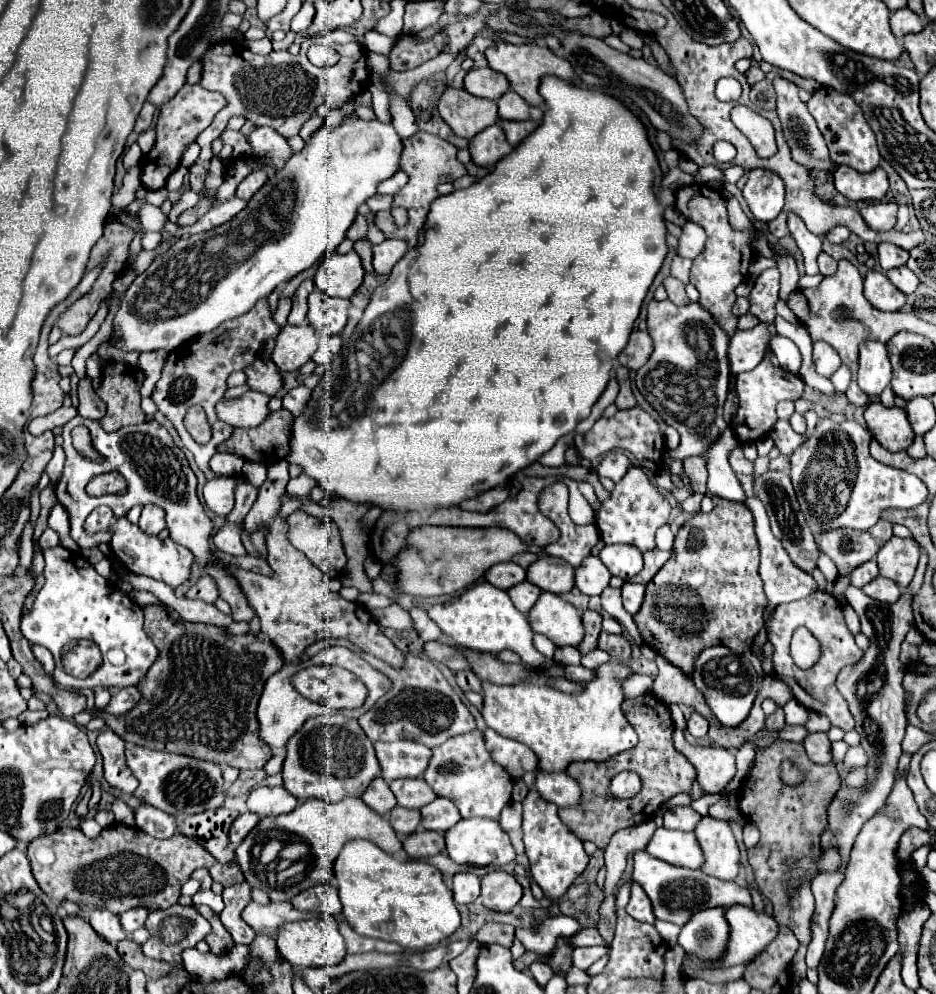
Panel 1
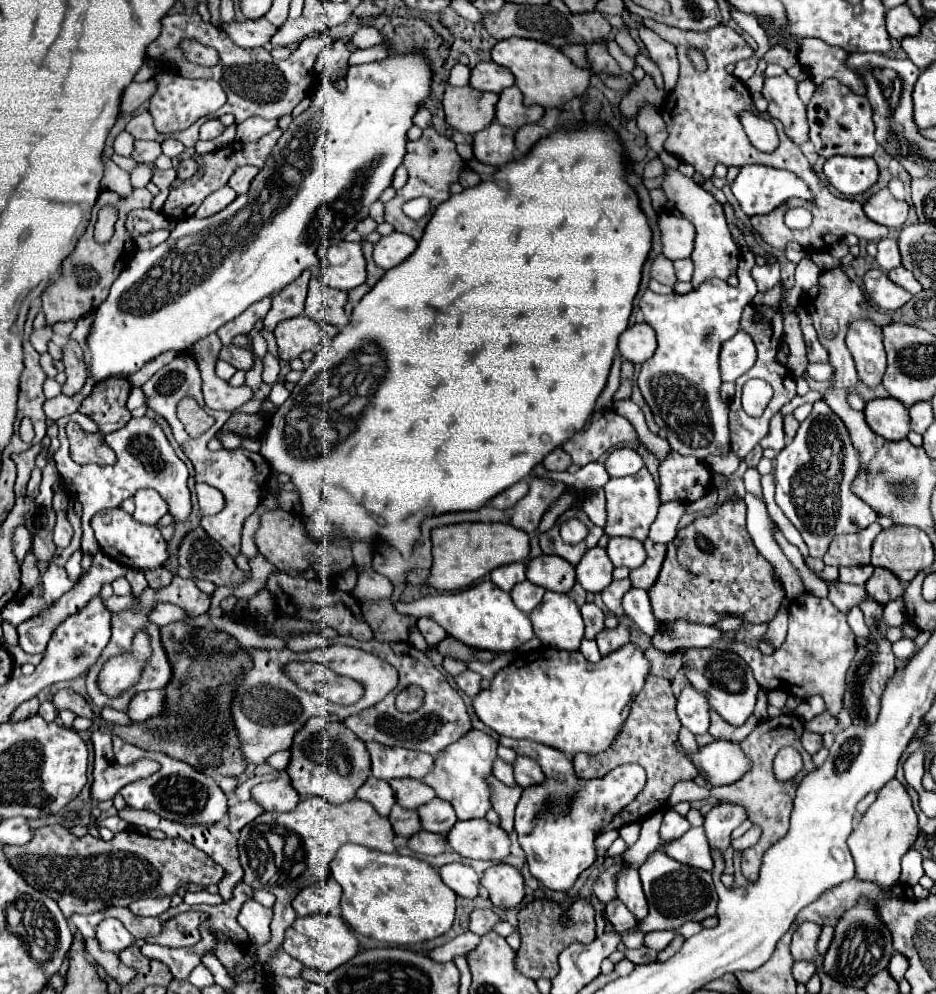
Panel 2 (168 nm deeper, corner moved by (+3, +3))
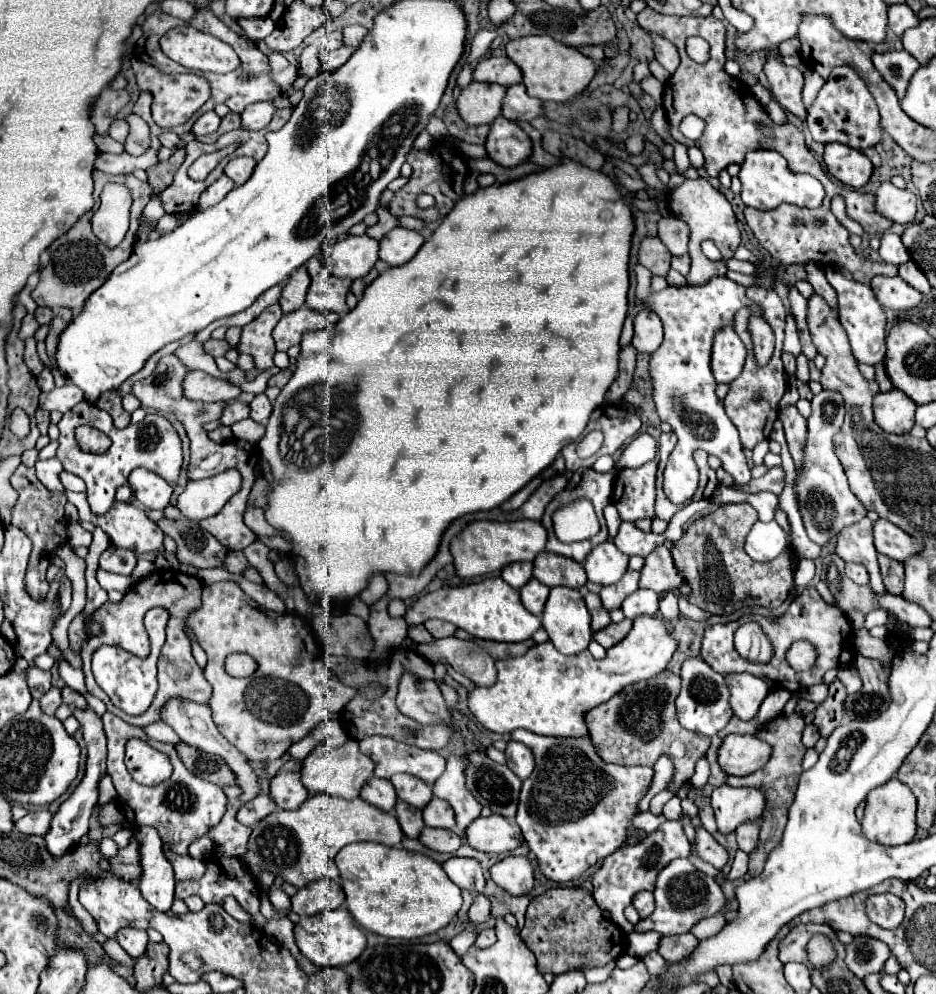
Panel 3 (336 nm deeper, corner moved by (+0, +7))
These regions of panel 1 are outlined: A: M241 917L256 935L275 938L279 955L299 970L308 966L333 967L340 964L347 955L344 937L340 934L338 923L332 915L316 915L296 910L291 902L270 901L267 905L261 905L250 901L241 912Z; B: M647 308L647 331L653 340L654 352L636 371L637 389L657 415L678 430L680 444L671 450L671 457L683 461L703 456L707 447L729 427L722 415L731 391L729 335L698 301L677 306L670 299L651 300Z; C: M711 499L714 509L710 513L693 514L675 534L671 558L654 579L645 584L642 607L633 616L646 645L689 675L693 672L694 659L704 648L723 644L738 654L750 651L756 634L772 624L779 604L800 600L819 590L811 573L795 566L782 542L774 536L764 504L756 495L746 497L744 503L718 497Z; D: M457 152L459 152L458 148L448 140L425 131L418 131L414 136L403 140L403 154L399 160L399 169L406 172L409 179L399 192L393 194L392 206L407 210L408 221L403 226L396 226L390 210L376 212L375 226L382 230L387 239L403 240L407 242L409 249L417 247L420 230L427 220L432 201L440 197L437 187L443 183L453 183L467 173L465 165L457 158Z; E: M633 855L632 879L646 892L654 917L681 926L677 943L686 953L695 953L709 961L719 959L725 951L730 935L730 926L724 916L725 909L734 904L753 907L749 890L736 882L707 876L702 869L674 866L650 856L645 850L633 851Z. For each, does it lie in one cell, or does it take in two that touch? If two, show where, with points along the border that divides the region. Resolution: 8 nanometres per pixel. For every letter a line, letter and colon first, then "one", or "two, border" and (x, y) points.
A: two, border (316, 915), (311, 918), (287, 921), (277, 931), (276, 939)
B: one
C: two, border (744, 502), (754, 520), (760, 555), (758, 573), (766, 598), (762, 617), (767, 624)
D: one
E: two, border (724, 909), (721, 907), (701, 909), (681, 927)

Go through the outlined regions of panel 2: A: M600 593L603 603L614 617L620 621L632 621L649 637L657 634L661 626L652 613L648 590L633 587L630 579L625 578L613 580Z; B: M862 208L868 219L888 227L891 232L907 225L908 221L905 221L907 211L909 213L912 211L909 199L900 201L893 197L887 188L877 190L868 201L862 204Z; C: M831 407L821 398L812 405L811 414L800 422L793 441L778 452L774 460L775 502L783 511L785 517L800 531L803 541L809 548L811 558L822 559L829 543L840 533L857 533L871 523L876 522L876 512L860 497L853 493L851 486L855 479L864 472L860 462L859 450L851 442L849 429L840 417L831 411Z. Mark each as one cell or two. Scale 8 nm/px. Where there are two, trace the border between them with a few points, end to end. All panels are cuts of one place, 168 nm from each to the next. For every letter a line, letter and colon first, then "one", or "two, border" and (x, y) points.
A: two, border (631, 585), (621, 599), (622, 609), (626, 618)
B: one
C: one

